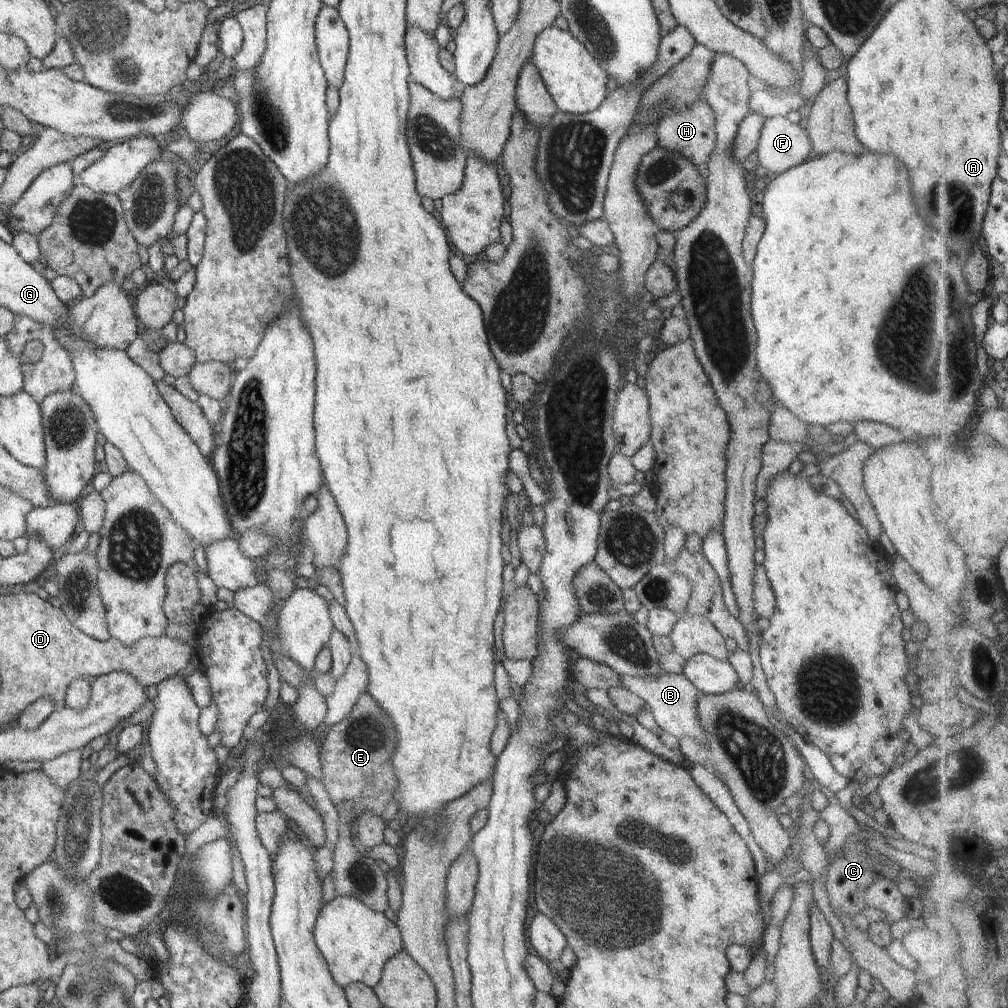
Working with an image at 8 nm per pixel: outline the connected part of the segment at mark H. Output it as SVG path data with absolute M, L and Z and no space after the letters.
M704 100L696 101L691 107L675 109L672 113L664 115L656 126L657 146L683 156L700 170L702 165L709 162L711 154L715 151L715 124L715 112L710 105Z

